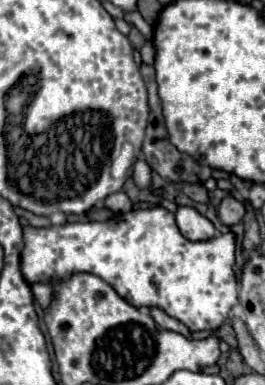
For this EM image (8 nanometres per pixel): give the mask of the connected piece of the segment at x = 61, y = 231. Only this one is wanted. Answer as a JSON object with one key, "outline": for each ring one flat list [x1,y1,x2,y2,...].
{"outline":[[162,206,132,210,106,222,72,222,64,226,34,228,24,226,24,250,20,258,22,274,28,282,62,280,74,272,92,272,112,284,132,306,158,306,190,330,218,330,228,312,238,304,238,280,234,274,236,238,234,232,218,234,212,240,192,242,176,226,174,214]]}

